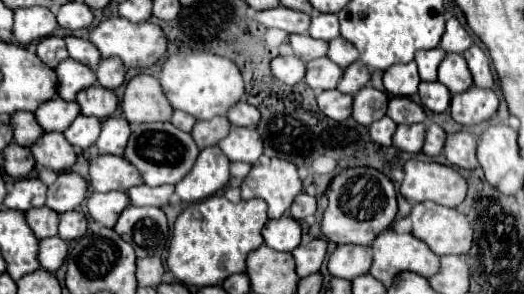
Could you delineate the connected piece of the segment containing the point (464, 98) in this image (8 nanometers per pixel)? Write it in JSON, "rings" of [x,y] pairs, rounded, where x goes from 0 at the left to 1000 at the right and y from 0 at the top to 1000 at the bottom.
{"rings":[[[897,296],[885,316],[863,323],[859,384],[870,418],[878,425],[912,425],[931,412],[950,371],[950,330],[939,303],[912,303]]]}

